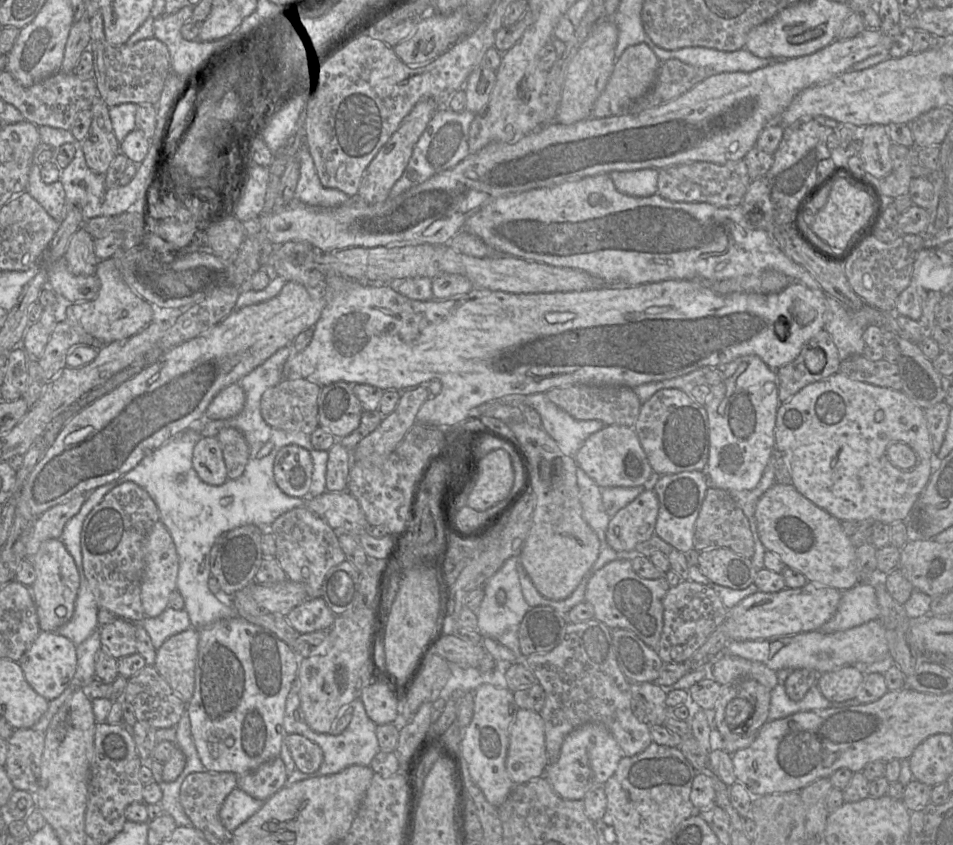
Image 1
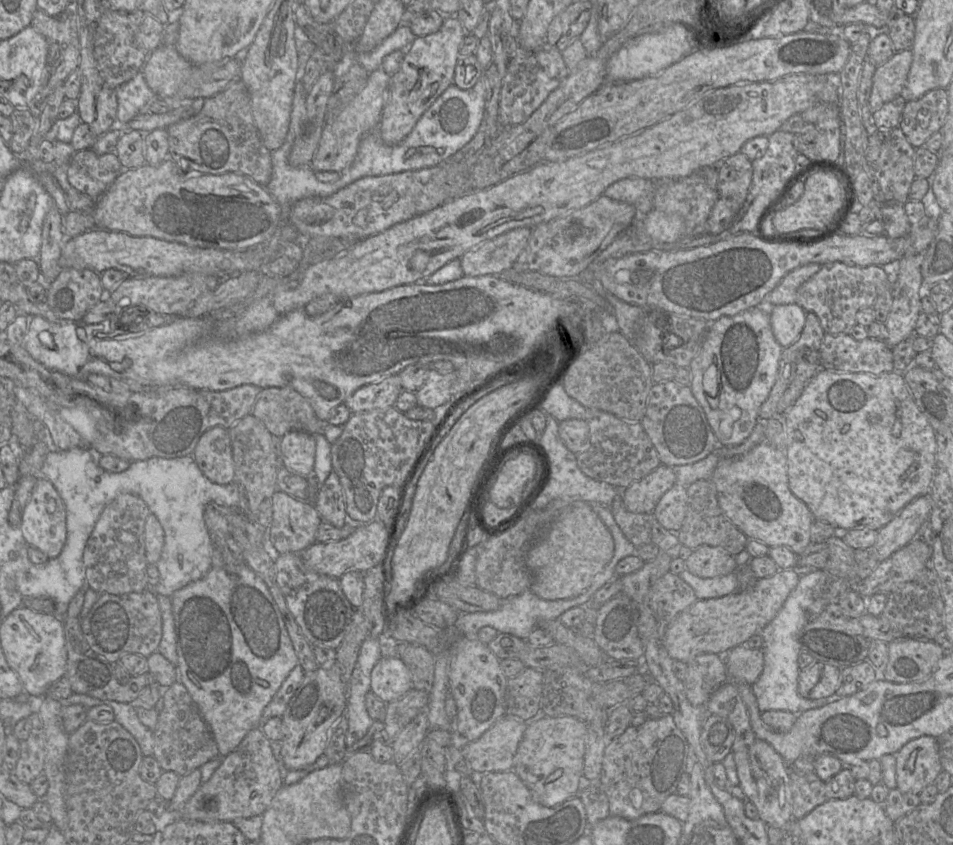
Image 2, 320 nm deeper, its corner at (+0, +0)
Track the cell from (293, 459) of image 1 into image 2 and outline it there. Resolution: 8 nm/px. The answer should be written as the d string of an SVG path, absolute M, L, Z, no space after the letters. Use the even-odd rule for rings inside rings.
M290 431L282 437L283 465L292 473L307 477L314 470L316 442L313 434Z

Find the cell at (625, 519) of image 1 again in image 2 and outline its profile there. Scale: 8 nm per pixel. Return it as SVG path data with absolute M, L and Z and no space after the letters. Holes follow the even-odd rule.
M660 464L651 473L622 490L623 503L630 512L651 513L675 483L674 469Z

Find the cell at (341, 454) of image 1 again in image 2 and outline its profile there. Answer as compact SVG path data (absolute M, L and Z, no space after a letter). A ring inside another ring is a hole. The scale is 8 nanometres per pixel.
M333 470L320 487L313 504L323 522L335 527L342 527L347 523L343 488Z

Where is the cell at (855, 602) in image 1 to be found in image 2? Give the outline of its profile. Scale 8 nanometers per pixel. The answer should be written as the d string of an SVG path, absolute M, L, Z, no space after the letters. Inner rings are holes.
M824 570L801 575L797 586L789 594L777 615L760 632L763 638L764 668L760 677L752 685L752 689L761 713L769 710L784 710L800 714L820 708L836 699L836 697L806 699L798 693L800 672L798 657L801 650L797 637L806 623L813 621L830 604L829 599L820 598L823 594L823 583L825 583L826 576L827 572Z

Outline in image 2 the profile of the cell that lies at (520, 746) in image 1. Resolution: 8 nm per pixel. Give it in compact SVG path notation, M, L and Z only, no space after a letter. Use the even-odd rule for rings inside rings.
M505 714L477 740L466 742L461 752L474 774L512 770L513 758L527 723Z

